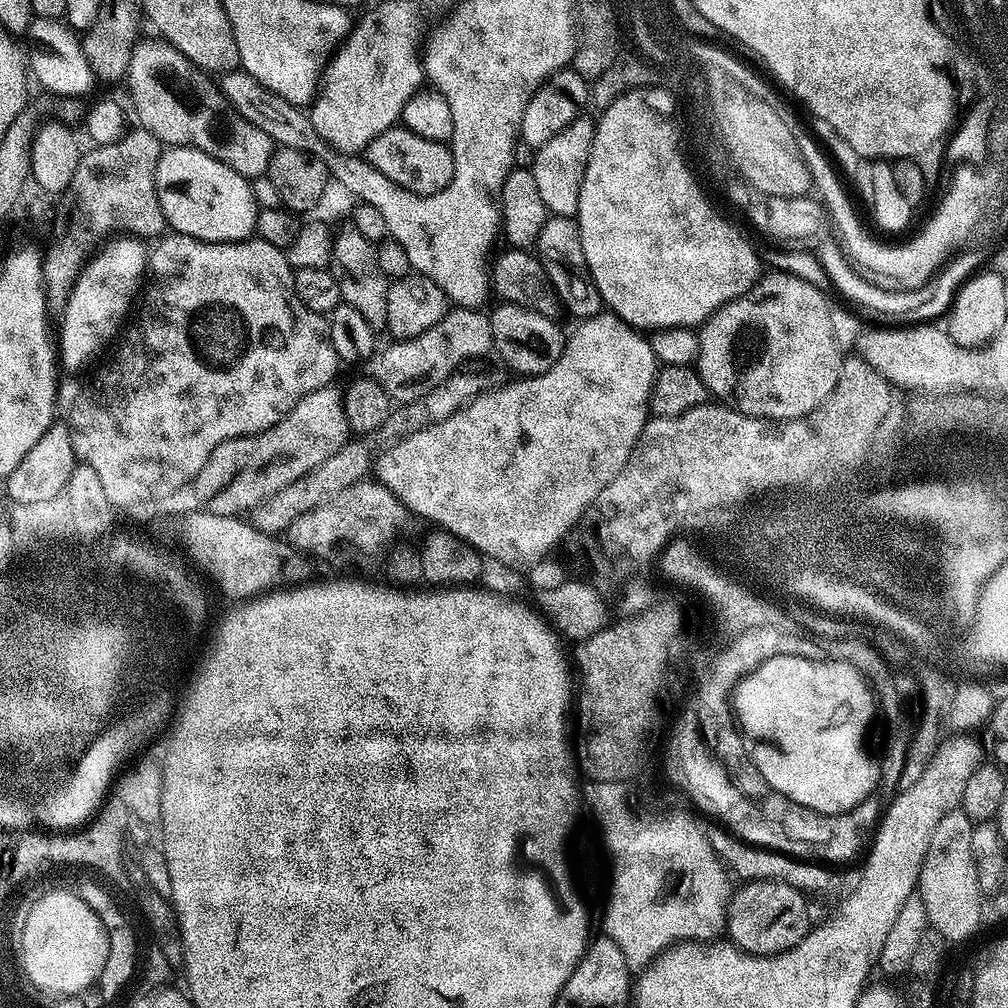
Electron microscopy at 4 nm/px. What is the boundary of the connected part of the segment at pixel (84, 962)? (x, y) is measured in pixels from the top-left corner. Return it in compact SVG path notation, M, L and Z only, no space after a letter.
M58 888L57 894L41 898L40 905L30 910L25 928L18 936L18 964L41 993L53 992L56 996L75 997L97 983L106 961L107 948L107 932L99 920L99 915L82 898L66 889Z

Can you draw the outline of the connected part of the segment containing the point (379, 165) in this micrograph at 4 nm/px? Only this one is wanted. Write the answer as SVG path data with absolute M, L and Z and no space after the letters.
M403 126L387 128L378 138L367 141L363 159L381 174L386 174L398 187L419 196L438 194L452 181L452 150L447 143L438 140L421 140Z

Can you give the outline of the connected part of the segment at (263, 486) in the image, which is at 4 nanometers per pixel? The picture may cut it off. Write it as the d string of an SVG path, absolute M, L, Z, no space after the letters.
M336 386L319 388L294 406L286 418L282 418L270 430L259 432L253 436L243 436L230 442L222 442L210 458L206 458L206 466L198 470L198 474L193 478L197 484L195 487L199 496L198 509L218 514L219 516L240 516L241 514L251 513L252 509L259 506L264 499L270 498L275 491L290 485L296 478L302 478L308 471L314 470L316 466L324 462L331 455L342 451L344 444L350 440L346 414L344 413L344 394Z

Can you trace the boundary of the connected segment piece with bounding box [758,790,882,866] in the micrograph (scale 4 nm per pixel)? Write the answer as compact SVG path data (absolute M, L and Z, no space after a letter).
M765 791L765 796L759 798L758 807L761 818L785 840L788 847L787 855L799 858L805 862L823 862L825 865L840 864L844 856L856 856L866 844L864 831L871 829L877 823L881 815L881 805L875 804L875 799L863 800L857 808L838 814L822 814L809 808L803 808L801 804L795 804L793 800L780 792Z

